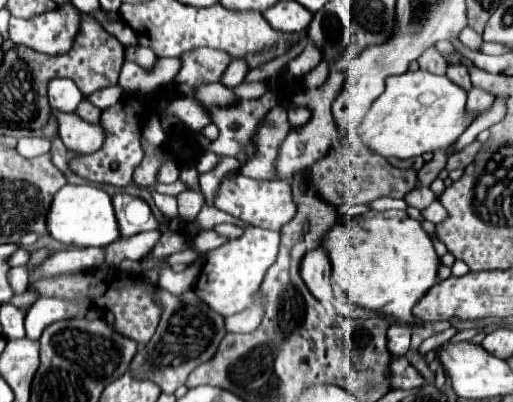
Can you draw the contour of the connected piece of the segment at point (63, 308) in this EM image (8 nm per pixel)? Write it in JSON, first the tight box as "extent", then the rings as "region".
{"extent":[25,298,85,340],"region":[[[39,298],[25,316],[25,336],[29,340],[39,340],[41,332],[55,320],[85,316],[85,302],[65,302],[59,298]]]}

